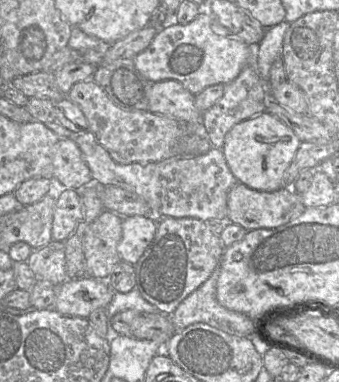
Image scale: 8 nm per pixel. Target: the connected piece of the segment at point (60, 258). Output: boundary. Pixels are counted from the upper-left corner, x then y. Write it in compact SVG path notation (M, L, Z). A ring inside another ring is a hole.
M51 241L33 250L26 260L37 281L49 281L55 286L67 280L65 242Z

